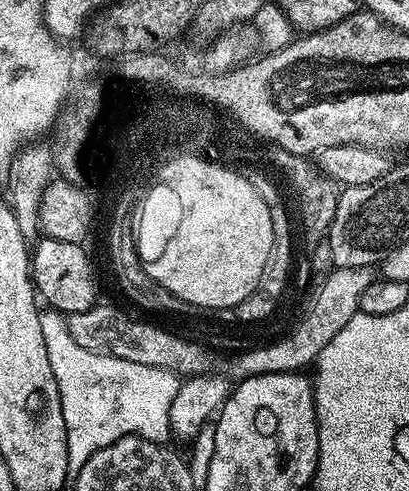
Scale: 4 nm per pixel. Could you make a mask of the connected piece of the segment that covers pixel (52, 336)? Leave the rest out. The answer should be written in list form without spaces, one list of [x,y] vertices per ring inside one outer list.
[[[53,309],[43,314],[42,328],[48,345],[48,361],[52,361],[52,373],[56,373],[56,385],[62,398],[71,473],[77,473],[92,453],[125,435],[162,441],[165,435],[171,434],[170,410],[180,386],[179,376],[159,367],[136,365],[136,361],[91,353],[84,345],[76,343],[67,320]]]

